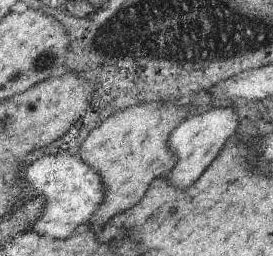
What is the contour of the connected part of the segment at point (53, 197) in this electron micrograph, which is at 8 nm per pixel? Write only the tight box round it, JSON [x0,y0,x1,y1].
[20,153,105,239]

